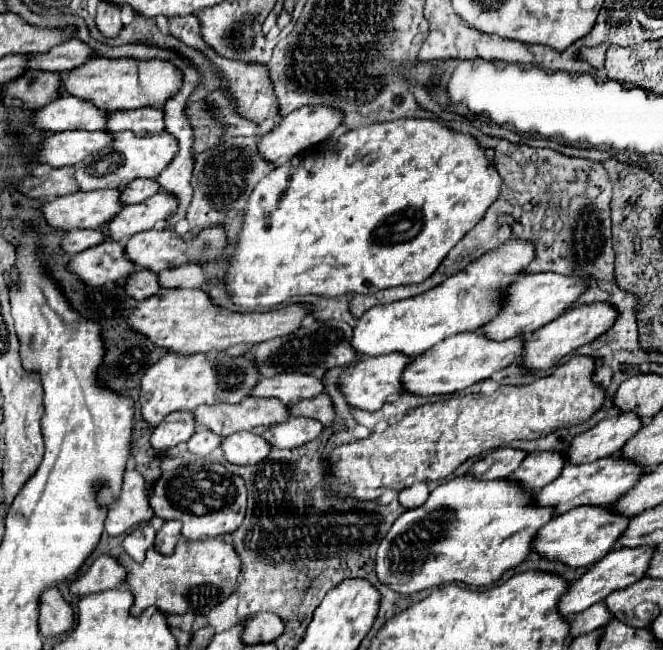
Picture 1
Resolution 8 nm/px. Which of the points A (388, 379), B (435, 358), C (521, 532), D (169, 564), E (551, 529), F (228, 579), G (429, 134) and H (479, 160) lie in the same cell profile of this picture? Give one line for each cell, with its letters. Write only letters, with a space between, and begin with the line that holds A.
A
B
C
D F
E
G H

